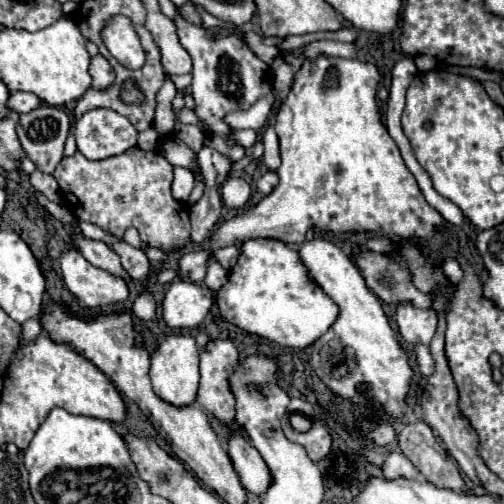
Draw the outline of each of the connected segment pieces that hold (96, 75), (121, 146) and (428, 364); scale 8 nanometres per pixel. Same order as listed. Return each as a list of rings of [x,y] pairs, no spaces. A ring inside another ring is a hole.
[[[102,54],[92,56],[90,60],[90,76],[92,76],[92,86],[94,88],[108,88],[114,82],[114,72],[112,66],[108,64],[108,60]]]
[[[96,108],[86,112],[74,124],[74,138],[78,150],[88,160],[104,160],[118,156],[136,146],[138,132],[128,118],[108,108]]]
[[[422,344],[416,346],[416,362],[424,376],[430,376],[434,372],[434,358],[432,358],[428,346],[422,346]]]

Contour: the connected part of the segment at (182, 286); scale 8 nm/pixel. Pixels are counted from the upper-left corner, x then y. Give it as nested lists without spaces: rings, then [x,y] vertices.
[[[174,280],[164,296],[164,320],[172,328],[196,328],[214,304],[214,290]]]

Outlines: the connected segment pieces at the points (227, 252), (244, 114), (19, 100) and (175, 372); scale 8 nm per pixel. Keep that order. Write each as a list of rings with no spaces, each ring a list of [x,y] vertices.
[[[228,246],[228,248],[220,248],[214,252],[216,260],[226,268],[226,270],[232,270],[236,260],[238,260],[238,248],[236,246]]]
[[[268,94],[264,98],[260,98],[254,106],[246,108],[246,110],[232,110],[224,116],[224,120],[230,124],[230,128],[252,128],[252,130],[260,130],[266,124],[266,118],[270,114],[272,108],[272,100],[274,94]]]
[[[12,92],[8,98],[8,108],[16,110],[18,114],[28,114],[40,106],[40,98],[32,92]]]
[[[170,334],[164,340],[158,342],[158,348],[152,354],[150,364],[150,380],[154,386],[154,392],[176,406],[186,406],[196,402],[196,390],[198,390],[198,348],[190,334]]]

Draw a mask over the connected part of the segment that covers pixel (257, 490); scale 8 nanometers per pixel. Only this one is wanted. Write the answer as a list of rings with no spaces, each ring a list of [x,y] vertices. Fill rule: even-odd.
[[[232,434],[228,440],[228,454],[240,476],[242,486],[252,494],[262,496],[272,484],[272,474],[258,450],[250,446],[250,442],[240,434]]]

